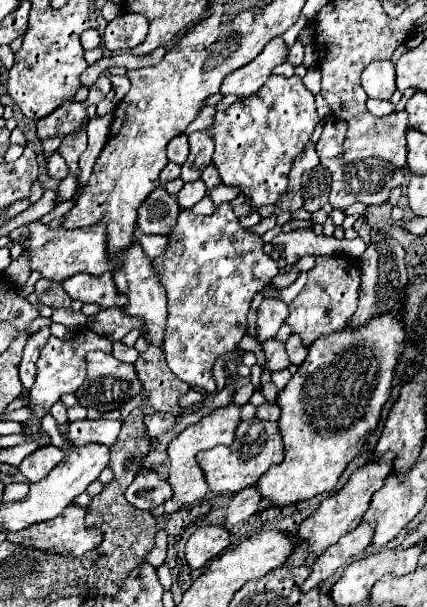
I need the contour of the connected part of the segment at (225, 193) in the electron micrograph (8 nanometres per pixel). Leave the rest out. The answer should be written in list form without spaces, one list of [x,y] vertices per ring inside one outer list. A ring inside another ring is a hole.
[[[217,185],[213,191],[211,191],[211,199],[215,203],[215,207],[221,203],[221,201],[233,201],[237,195],[241,193],[239,187],[229,187],[229,185]]]

